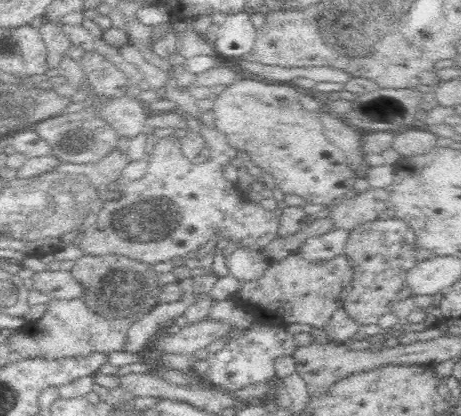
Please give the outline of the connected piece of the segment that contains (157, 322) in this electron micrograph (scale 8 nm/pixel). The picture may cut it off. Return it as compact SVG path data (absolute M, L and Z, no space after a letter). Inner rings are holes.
M191 294L191 296L187 296L185 300L181 299L179 302L159 304L147 316L143 316L140 319L137 318L128 330L122 350L125 352L140 353L149 340L151 341L161 332L161 329L169 320L174 322L182 319L187 306L191 306L198 297L199 294Z

